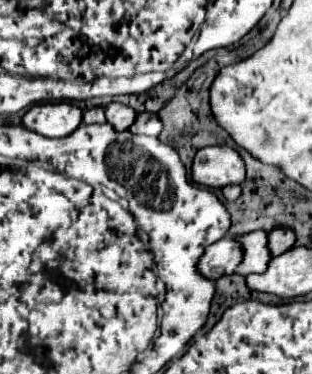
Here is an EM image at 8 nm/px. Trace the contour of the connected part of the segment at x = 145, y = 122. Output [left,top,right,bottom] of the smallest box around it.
[129,113,163,137]

